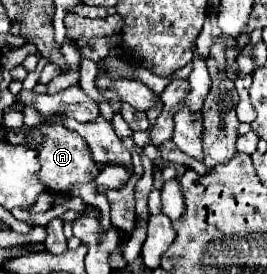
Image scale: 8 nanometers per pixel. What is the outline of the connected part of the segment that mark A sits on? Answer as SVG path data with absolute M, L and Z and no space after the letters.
M61 123L45 125L41 129L41 133L45 135L45 139L41 141L41 149L39 149L39 161L41 161L39 177L43 179L47 189L51 193L77 195L87 205L99 207L101 209L101 223L103 223L103 227L111 227L113 223L109 219L109 201L103 195L99 195L99 191L97 191L97 187L93 183L93 179L101 171L101 167L97 167L95 161L91 159L91 155L87 151L87 143L79 137L79 133L65 129Z

